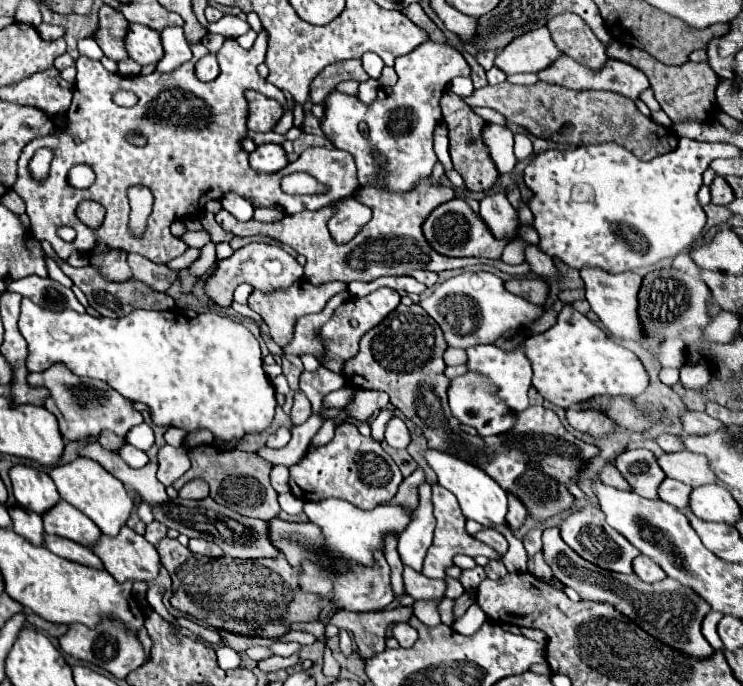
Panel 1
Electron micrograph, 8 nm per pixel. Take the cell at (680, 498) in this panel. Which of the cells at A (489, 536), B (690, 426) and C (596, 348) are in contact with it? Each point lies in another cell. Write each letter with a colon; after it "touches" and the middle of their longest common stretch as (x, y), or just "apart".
A: apart
B: apart
C: apart

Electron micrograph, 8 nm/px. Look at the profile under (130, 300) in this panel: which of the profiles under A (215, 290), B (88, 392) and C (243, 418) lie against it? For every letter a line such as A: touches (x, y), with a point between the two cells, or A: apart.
A: apart
B: apart
C: touches (135, 310)

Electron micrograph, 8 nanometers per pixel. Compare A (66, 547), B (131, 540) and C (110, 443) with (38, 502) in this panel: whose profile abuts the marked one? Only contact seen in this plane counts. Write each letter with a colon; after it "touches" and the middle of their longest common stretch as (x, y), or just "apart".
A: apart
B: apart
C: apart

